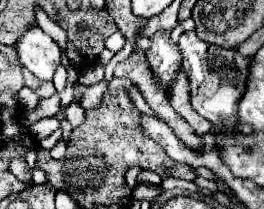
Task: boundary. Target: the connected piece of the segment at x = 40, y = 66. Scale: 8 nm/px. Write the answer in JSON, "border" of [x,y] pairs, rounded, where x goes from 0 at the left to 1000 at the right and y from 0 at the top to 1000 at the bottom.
{"border":[[[121,129],[61,215],[83,311],[121,340],[152,388],[197,388],[227,321],[235,254],[220,206],[174,167],[152,129]]]}

